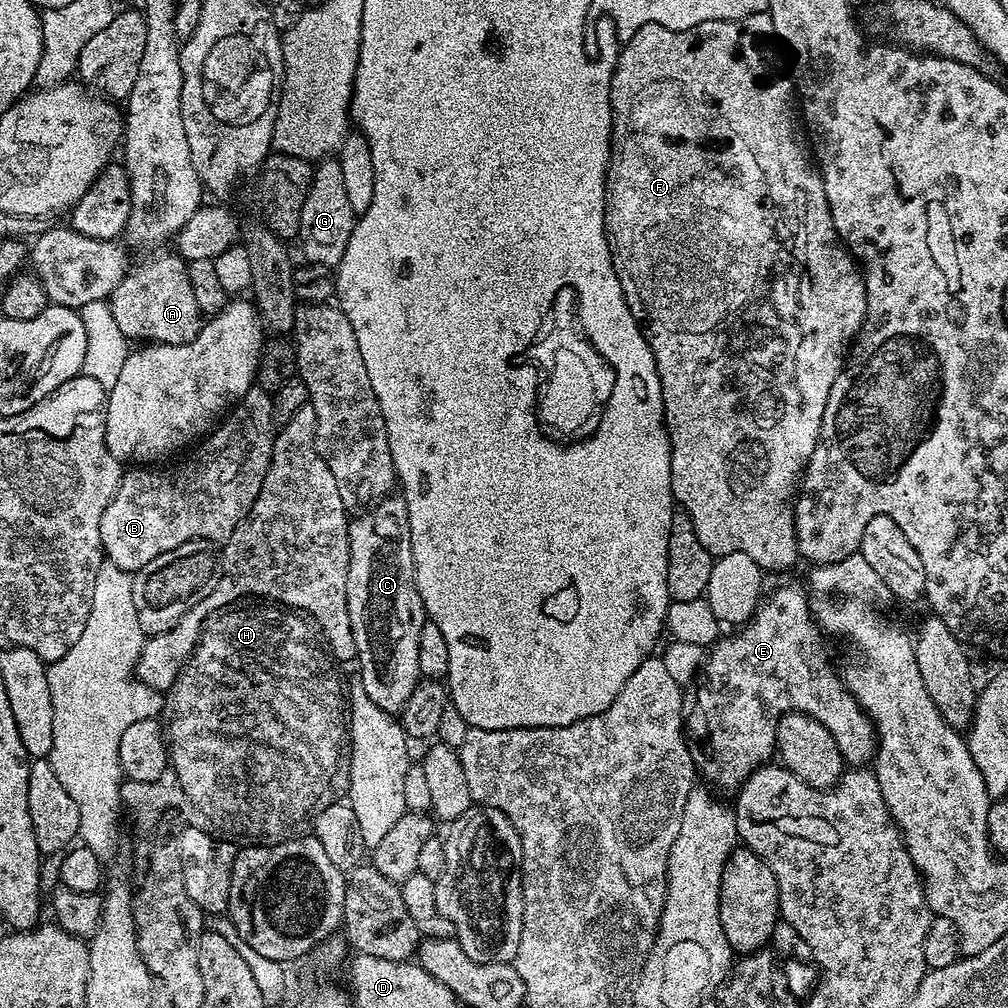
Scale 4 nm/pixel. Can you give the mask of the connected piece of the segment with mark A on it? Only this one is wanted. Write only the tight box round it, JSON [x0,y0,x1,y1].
[107,250,202,344]

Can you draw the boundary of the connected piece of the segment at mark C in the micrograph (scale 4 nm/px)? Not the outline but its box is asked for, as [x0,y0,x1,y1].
[346,494,426,714]

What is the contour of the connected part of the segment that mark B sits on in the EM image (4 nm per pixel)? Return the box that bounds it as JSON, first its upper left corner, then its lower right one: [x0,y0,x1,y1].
[100,386,274,574]

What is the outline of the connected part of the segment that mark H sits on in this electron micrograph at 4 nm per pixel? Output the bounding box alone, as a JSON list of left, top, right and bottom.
[120,602,352,862]

